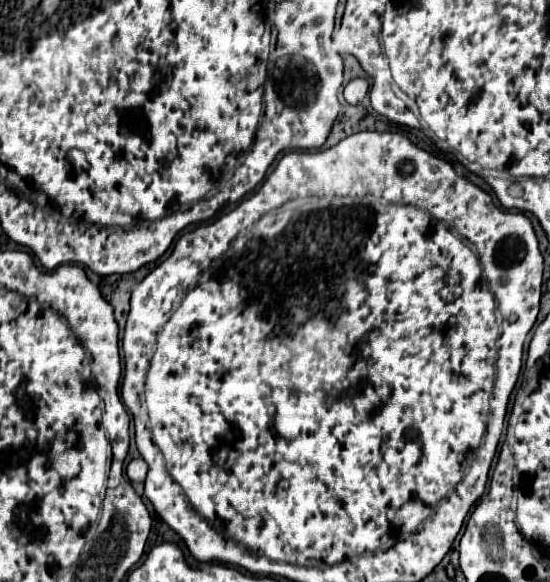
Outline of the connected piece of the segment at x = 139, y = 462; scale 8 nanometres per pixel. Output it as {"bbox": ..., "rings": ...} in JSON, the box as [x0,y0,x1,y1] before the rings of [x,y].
{"bbox":[126,458,148,482],"rings":[[[134,458],[128,466],[126,466],[126,474],[132,482],[144,482],[146,478],[146,472],[148,472],[148,466],[142,458]]]}

